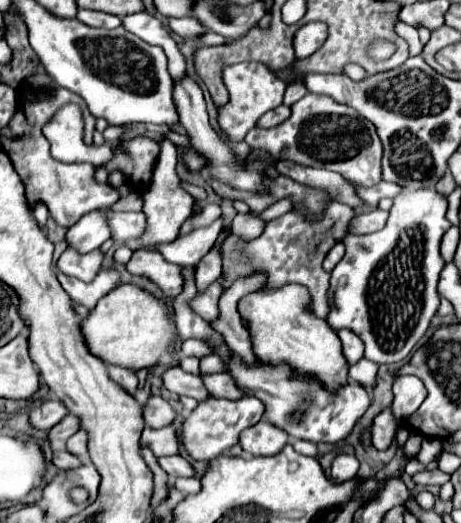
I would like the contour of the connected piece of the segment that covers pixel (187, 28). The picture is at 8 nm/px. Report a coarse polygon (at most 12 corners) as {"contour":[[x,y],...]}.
{"contour":[[168,17],[168,29],[196,39],[206,29],[194,17]]}

